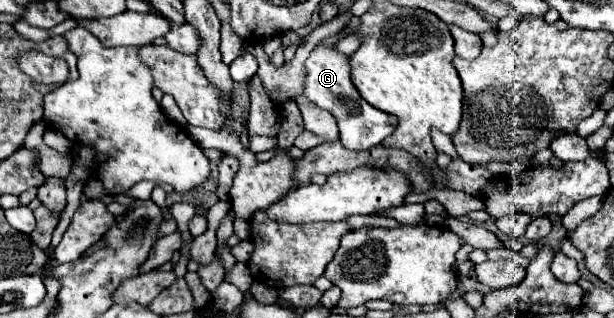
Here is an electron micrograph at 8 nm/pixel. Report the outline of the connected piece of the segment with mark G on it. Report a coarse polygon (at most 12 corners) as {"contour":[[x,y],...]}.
{"contour":[[315,46],[303,94],[329,110],[349,150],[381,144],[393,114],[361,98],[347,56]]}

